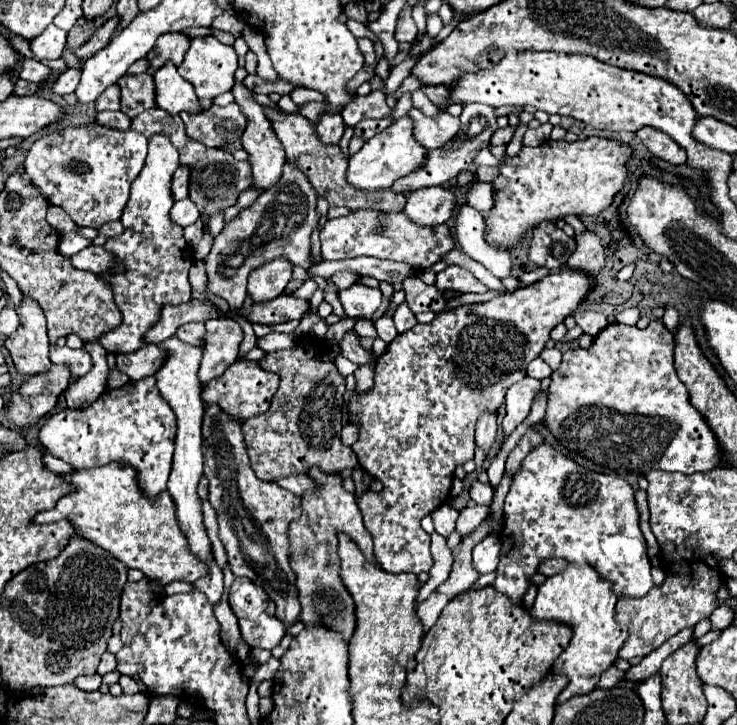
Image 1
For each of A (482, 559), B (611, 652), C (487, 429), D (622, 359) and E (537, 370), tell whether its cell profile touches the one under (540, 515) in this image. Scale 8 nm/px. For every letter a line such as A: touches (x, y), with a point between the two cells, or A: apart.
A: touches (499, 551)
B: touches (597, 575)
C: apart
D: touches (593, 470)
E: apart

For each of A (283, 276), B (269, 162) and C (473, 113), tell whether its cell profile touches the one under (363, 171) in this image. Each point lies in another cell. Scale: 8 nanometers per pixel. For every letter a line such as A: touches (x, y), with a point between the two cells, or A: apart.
A: apart
B: apart
C: touches (410, 171)

